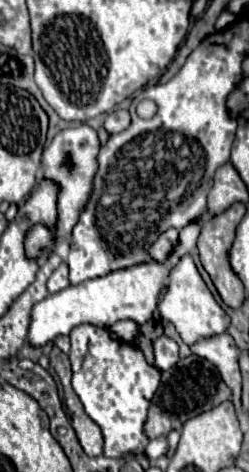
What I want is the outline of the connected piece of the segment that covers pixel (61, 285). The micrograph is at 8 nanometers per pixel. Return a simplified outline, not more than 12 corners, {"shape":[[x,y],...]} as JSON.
{"shape":[[61,263],[49,277],[49,293],[69,287],[69,265]]}

